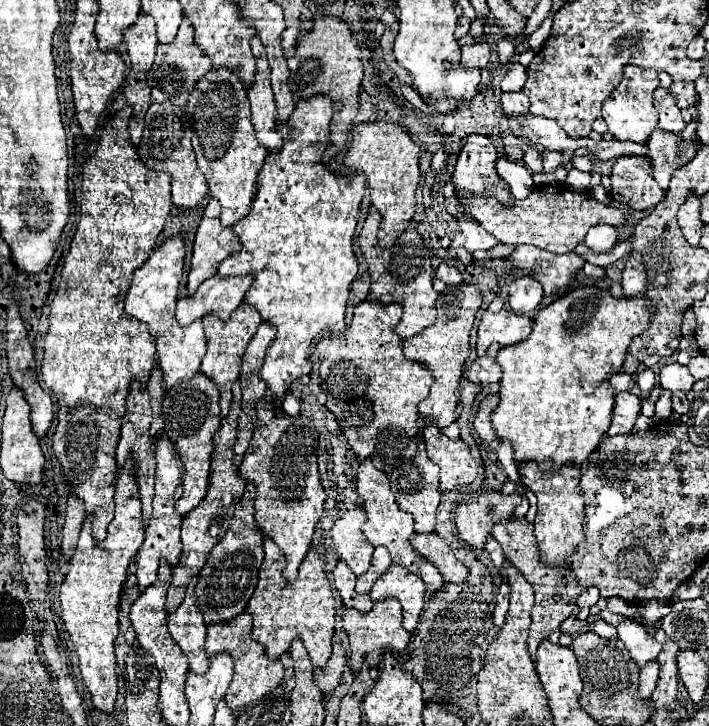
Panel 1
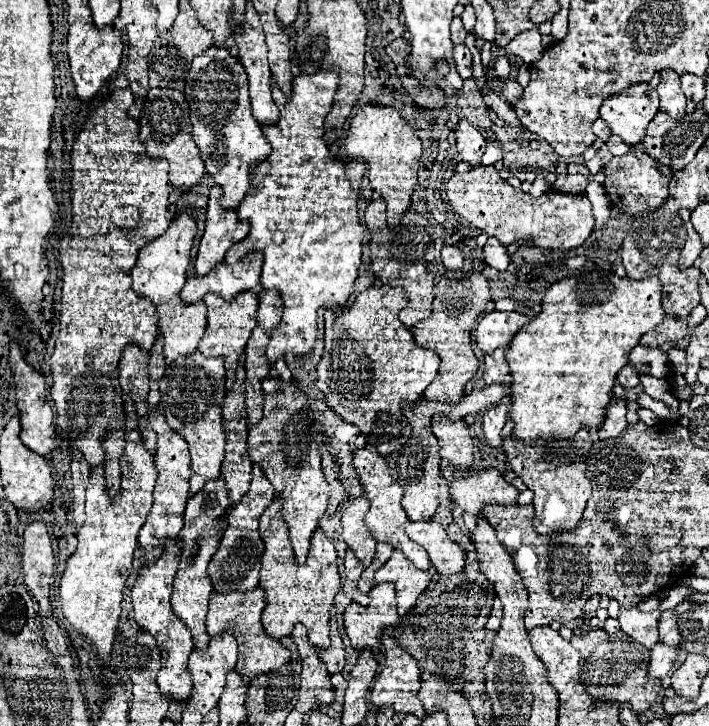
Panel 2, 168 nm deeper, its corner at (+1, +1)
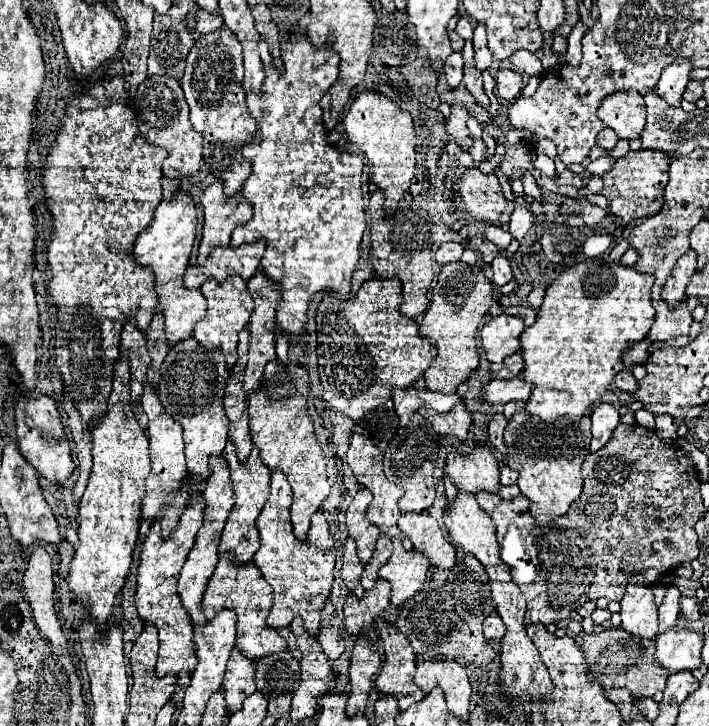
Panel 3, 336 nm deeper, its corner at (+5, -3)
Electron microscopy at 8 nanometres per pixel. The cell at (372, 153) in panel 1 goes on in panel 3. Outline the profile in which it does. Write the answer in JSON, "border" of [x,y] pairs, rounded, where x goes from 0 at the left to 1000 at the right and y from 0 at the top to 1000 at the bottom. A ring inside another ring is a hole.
{"border":[[[508,127],[499,143],[494,146],[491,157],[485,160],[485,179],[494,190],[494,196],[511,209],[519,226],[522,248],[542,262],[542,287],[547,298],[559,291],[561,278],[575,264],[581,245],[584,245],[584,229],[587,229],[587,185],[581,160],[570,152],[564,152],[556,140],[542,135],[530,127]]]}

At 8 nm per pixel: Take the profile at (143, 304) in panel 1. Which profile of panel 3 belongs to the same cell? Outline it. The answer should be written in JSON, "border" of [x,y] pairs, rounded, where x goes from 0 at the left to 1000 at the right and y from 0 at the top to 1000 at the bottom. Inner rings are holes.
{"border":[[[245,267],[240,275],[228,275],[217,292],[214,309],[192,328],[189,336],[189,358],[203,369],[217,375],[220,405],[226,413],[226,430],[231,435],[231,455],[237,466],[237,477],[248,477],[260,466],[271,463],[274,449],[291,435],[291,410],[282,399],[265,399],[257,394],[257,377],[265,369],[265,355],[276,328],[276,289],[274,278],[265,267]]]}

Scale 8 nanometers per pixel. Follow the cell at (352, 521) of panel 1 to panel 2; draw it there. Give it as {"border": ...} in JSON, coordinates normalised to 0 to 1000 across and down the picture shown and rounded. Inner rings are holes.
{"border":[[[508,683],[491,697],[491,702],[482,711],[485,747],[499,758],[502,769],[513,780],[522,780],[522,774],[528,769],[528,752],[530,752],[528,738],[522,736],[522,730],[513,722],[513,708],[519,700],[522,700],[522,689]]]}

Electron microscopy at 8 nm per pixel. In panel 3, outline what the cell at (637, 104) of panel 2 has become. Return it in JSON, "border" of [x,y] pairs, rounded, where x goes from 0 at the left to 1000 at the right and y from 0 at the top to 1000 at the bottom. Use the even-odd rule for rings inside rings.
{"border":[[[869,127],[852,135],[852,140],[843,149],[843,163],[863,176],[872,190],[894,193],[903,190],[906,174],[911,171],[911,143],[908,135],[894,127]]]}

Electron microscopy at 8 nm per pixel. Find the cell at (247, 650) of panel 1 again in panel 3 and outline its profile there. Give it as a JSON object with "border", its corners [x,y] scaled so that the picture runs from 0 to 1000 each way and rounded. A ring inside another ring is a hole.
{"border":[[[313,766],[293,802],[285,837],[293,854],[299,854],[310,840],[319,837],[333,843],[336,848],[333,890],[350,909],[364,909],[372,906],[375,901],[389,901],[395,895],[403,895],[403,882],[389,868],[375,862],[375,848],[378,840],[384,837],[384,807],[370,796],[370,791],[361,785],[355,774],[347,780],[330,780],[327,769]]]}

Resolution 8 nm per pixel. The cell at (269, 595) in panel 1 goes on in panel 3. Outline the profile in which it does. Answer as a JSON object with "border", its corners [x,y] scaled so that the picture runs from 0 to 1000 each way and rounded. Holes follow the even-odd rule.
{"border":[[[384,650],[381,686],[372,694],[367,711],[361,713],[361,727],[367,733],[367,753],[364,769],[358,763],[358,777],[386,813],[386,832],[381,837],[375,860],[386,868],[406,865],[412,851],[423,848],[429,854],[432,871],[446,876],[451,871],[451,840],[457,837],[457,829],[465,818],[471,799],[468,788],[471,788],[474,758],[463,736],[463,725],[454,705],[443,708],[432,747],[420,747],[412,736],[409,694],[412,694],[409,667],[403,664],[398,650]]]}

